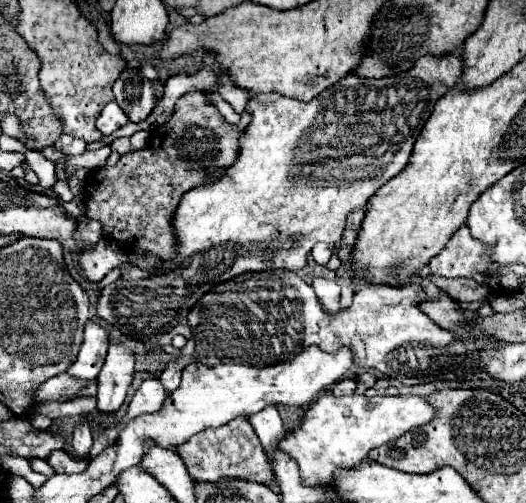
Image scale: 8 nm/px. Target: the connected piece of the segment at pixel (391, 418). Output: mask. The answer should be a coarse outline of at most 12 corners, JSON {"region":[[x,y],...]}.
{"region":[[322,394],[280,450],[332,486],[372,448],[430,422],[420,396]]}

